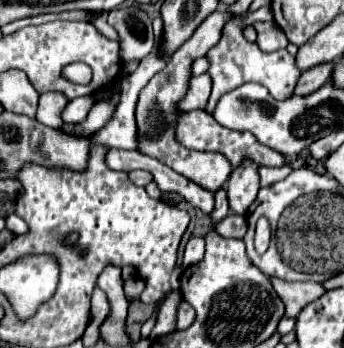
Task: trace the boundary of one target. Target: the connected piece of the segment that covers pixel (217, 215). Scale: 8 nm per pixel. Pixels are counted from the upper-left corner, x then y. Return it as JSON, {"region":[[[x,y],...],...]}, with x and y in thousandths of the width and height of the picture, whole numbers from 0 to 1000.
{"region":[[[651,546],[628,552],[622,569],[628,569],[628,598],[616,603],[610,626],[616,626],[622,649],[628,649],[634,638],[645,638],[645,632],[663,621],[663,569],[657,569],[657,552],[651,552]]]}

